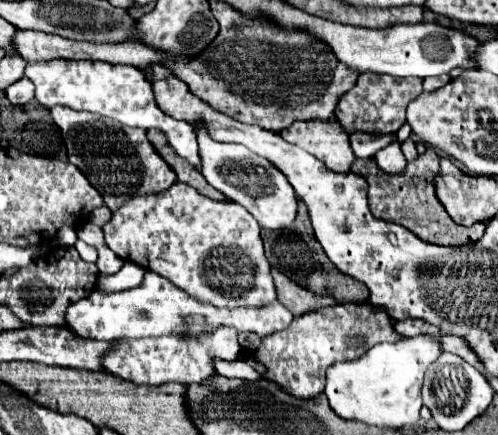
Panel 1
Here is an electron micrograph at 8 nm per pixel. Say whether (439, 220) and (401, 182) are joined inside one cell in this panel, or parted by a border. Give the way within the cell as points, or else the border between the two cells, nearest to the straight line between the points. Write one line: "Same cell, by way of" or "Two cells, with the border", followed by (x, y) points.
Same cell, by way of (421, 213), (410, 186)

